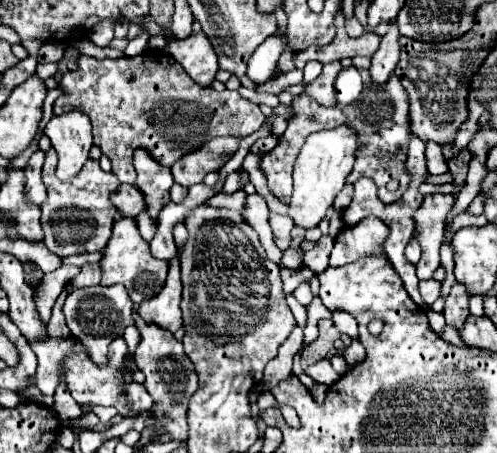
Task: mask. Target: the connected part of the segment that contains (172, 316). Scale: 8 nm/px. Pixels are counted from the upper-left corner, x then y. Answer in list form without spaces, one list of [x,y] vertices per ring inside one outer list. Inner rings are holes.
[[[179,254],[175,258],[169,260],[169,276],[167,282],[163,286],[163,290],[149,302],[145,302],[145,306],[139,308],[139,314],[147,320],[147,322],[157,322],[161,328],[169,330],[169,332],[177,332],[183,326],[181,320],[181,272],[179,272]]]

